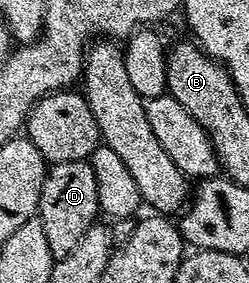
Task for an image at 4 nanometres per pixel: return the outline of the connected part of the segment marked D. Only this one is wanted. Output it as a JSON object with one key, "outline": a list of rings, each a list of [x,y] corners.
{"outline":[[[75,160],[51,165],[42,182],[42,194],[38,217],[45,227],[46,238],[55,261],[66,258],[78,242],[82,242],[82,234],[97,223],[101,215],[98,202],[98,178],[88,160]]]}

